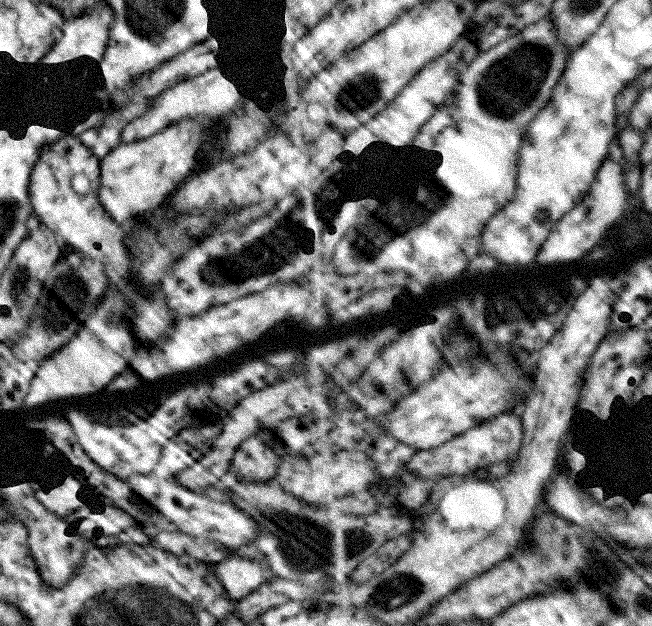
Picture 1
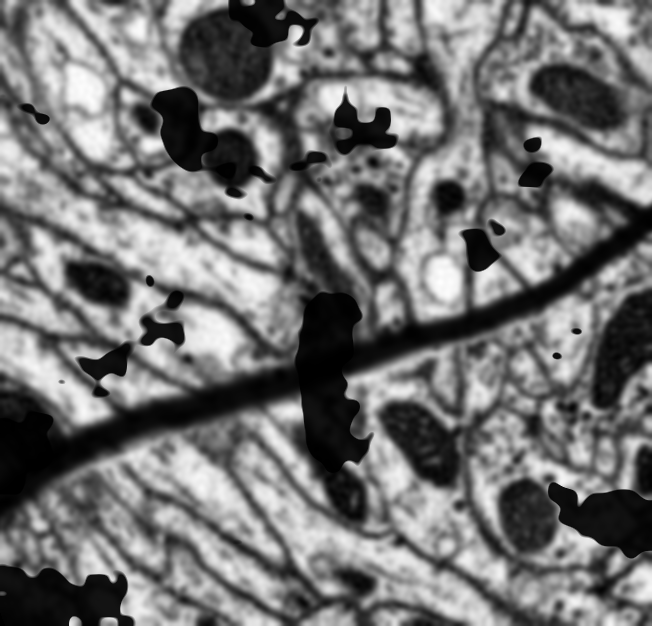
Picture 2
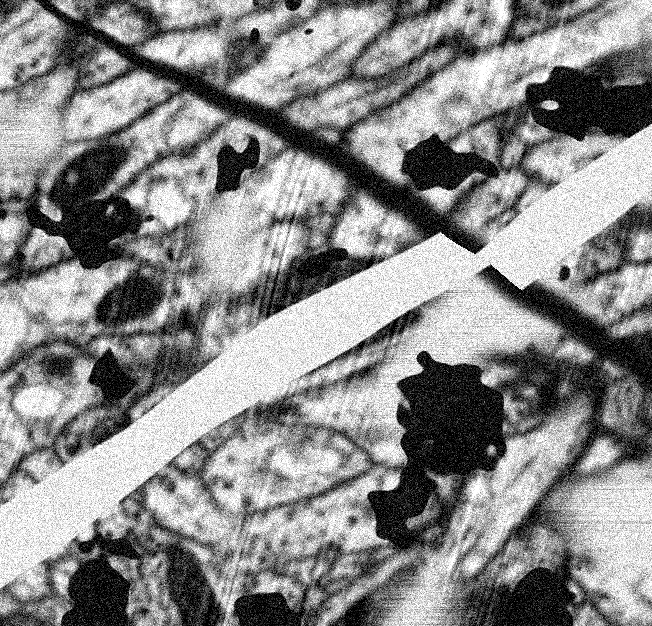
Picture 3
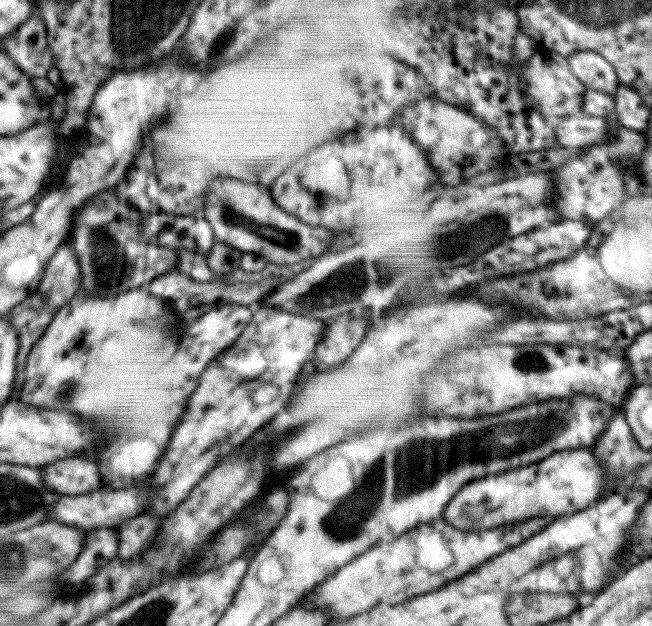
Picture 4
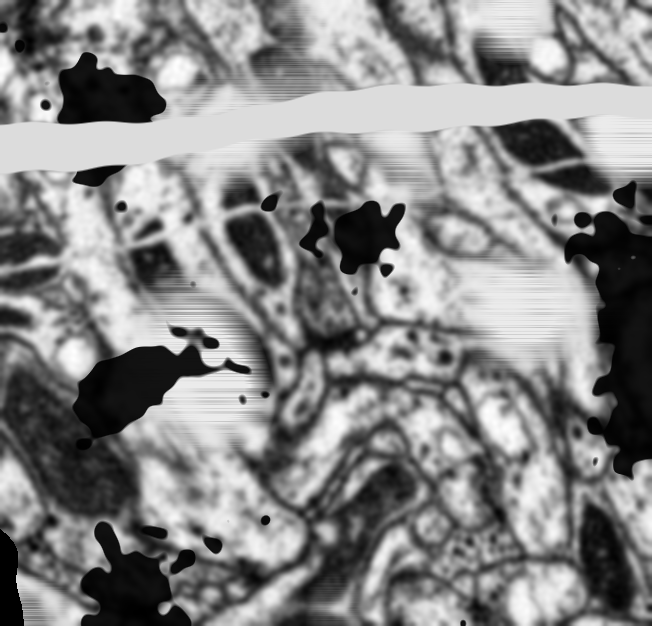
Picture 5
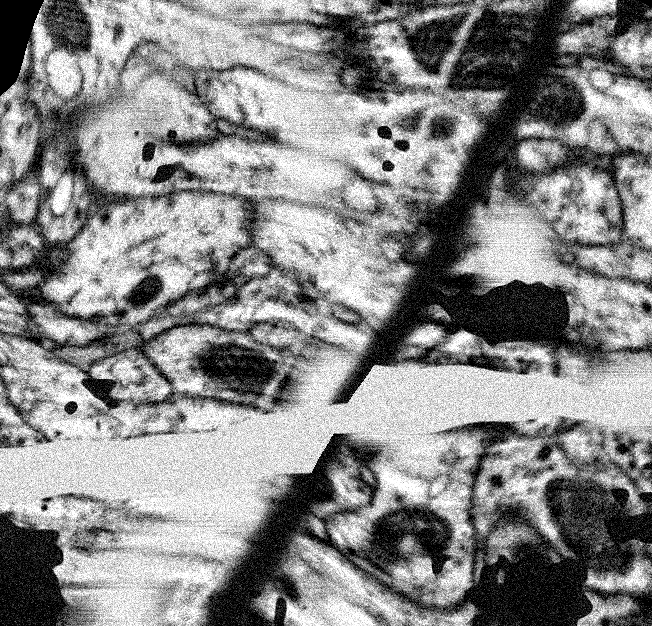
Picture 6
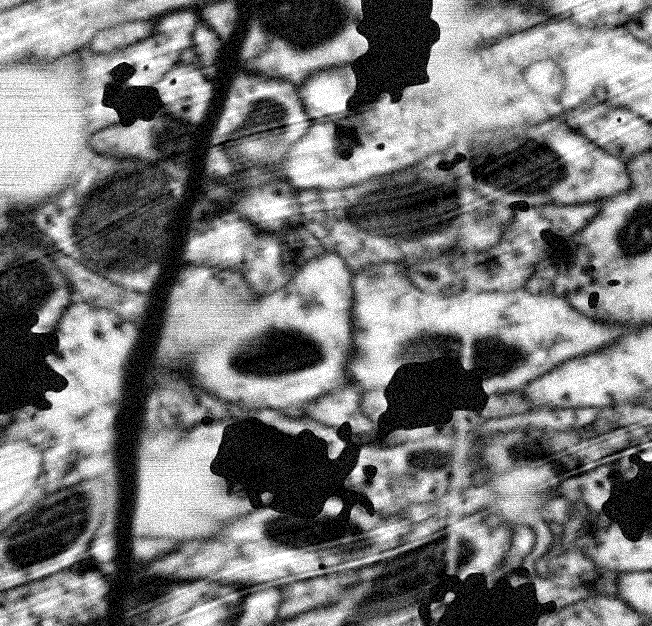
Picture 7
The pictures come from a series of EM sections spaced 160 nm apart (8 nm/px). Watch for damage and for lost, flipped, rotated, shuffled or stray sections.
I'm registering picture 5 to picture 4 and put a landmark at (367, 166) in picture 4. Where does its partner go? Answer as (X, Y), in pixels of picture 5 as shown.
(223, 214)

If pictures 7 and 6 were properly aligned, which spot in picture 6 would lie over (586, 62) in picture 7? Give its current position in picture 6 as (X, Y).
(109, 426)

